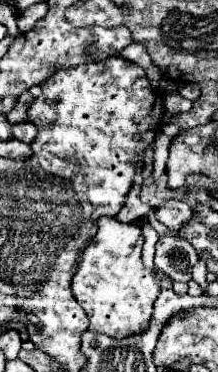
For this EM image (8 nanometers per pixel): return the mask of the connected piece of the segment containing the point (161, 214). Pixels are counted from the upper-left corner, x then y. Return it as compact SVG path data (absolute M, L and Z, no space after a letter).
M181 200L165 202L165 206L157 210L157 220L175 232L181 230L181 226L187 224L191 218L193 218L193 208Z

